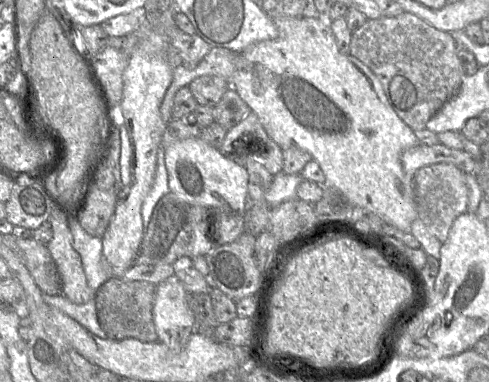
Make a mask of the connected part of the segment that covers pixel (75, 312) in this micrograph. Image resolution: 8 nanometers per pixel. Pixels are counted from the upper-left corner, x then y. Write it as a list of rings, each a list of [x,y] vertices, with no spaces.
[[[43,294],[43,298],[48,305],[63,312],[92,334],[99,338],[106,338],[106,334],[101,328],[97,318],[94,299],[84,304],[75,304],[67,299],[63,294],[56,296]]]

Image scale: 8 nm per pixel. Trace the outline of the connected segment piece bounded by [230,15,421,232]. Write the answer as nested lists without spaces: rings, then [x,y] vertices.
[[[319,15],[319,17],[302,16],[298,18],[274,18],[273,22],[278,29],[278,37],[272,40],[261,41],[253,44],[240,53],[243,56],[243,67],[234,72],[231,77],[230,88],[237,91],[240,97],[247,103],[251,111],[257,115],[268,135],[279,147],[281,147],[282,150],[290,147],[297,147],[312,155],[312,157],[319,163],[325,175],[325,183],[322,185],[333,186],[339,189],[352,206],[367,209],[377,214],[387,224],[390,224],[401,231],[410,232],[412,223],[418,217],[418,212],[414,199],[413,180],[409,181],[404,176],[401,157],[407,149],[415,147],[421,143],[415,136],[414,131],[394,111],[385,95],[379,79],[373,71],[350,53],[343,54],[339,51],[335,37],[329,25],[329,20],[330,19],[321,15]]]

